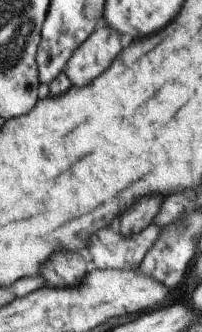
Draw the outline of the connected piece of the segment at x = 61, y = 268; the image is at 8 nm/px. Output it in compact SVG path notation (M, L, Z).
M58 251L54 253L40 269L40 277L46 279L48 288L72 288L81 285L89 270L86 263L74 251Z

